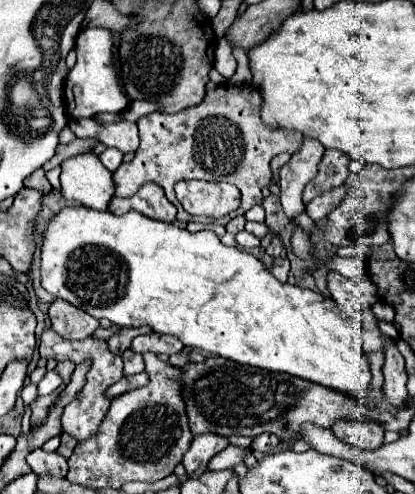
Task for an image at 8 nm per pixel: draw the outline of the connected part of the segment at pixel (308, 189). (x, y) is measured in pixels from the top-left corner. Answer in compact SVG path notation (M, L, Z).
M326 149L320 165L318 165L318 173L312 179L312 183L308 183L304 187L304 203L312 201L316 195L320 195L326 189L332 187L340 187L346 183L350 171L348 171L348 161L350 157L342 151L334 151L334 149Z

